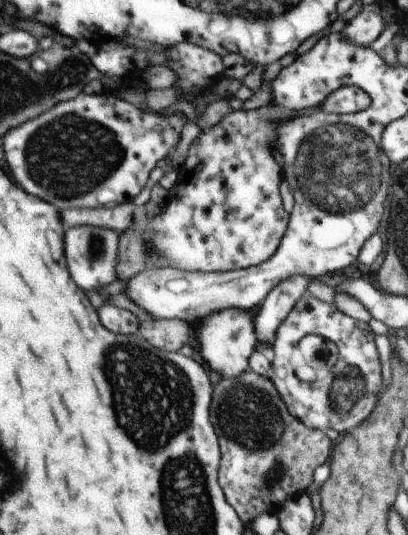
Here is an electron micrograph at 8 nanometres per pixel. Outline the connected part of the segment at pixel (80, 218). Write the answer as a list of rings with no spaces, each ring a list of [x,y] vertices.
[[[156,166],[143,191],[129,203],[121,203],[112,208],[73,208],[61,212],[61,221],[65,227],[95,226],[96,228],[107,228],[119,235],[134,222],[132,215],[134,207],[145,205],[150,199],[152,187],[160,181],[167,170]]]

